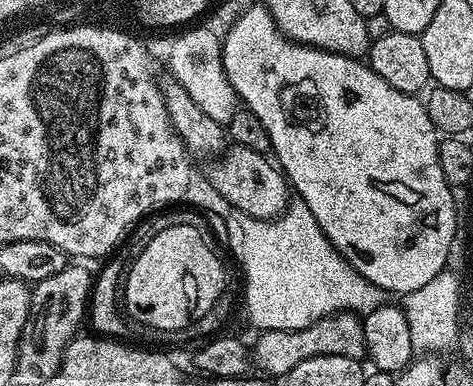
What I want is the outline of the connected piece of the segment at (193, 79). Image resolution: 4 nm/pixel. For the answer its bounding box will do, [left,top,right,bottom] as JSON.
[169,26,239,120]

